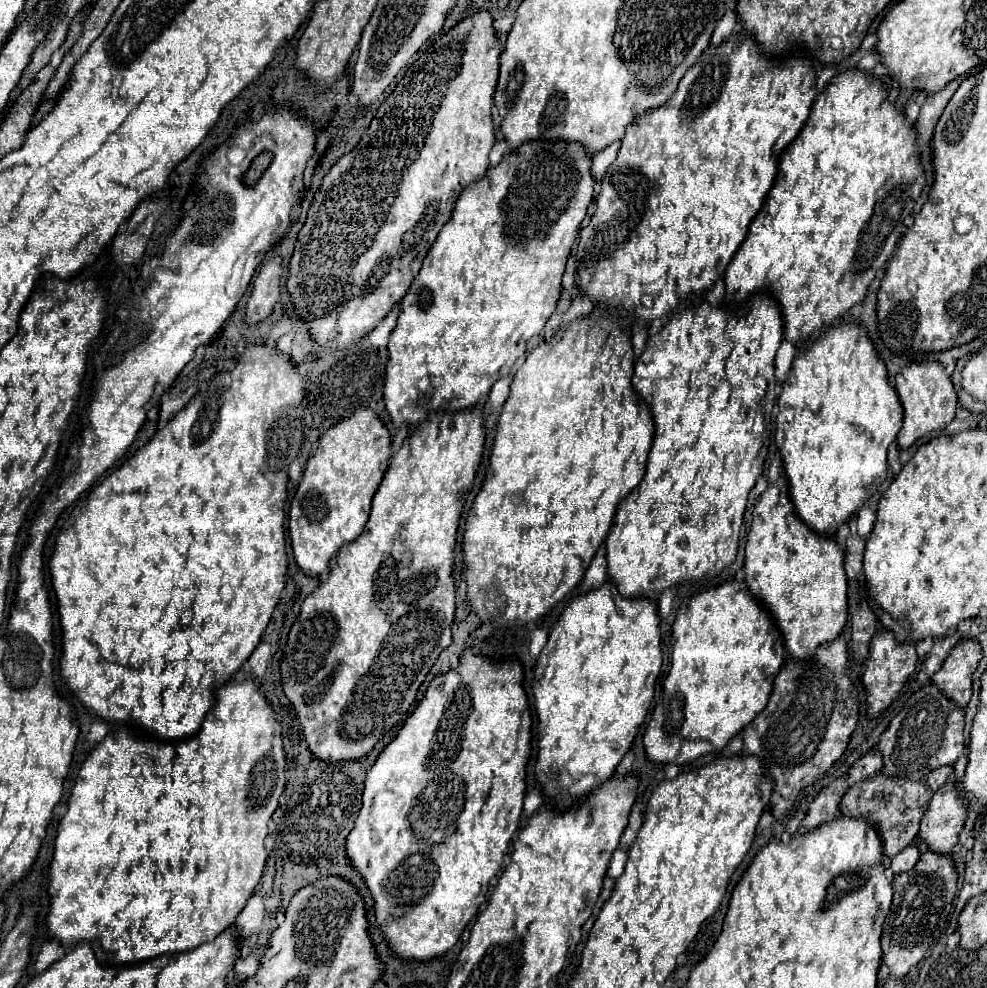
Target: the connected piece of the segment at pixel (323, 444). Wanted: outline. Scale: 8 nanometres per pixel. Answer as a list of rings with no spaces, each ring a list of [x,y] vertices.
[[[370,408],[352,412],[322,436],[298,484],[288,522],[294,558],[304,574],[322,574],[330,558],[362,534],[370,516],[370,502],[390,464],[390,454],[390,430]]]

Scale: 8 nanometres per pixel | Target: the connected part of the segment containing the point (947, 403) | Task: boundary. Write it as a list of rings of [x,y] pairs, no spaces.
[[[910,362],[906,364],[894,378],[896,392],[900,396],[900,402],[904,406],[904,426],[898,432],[898,448],[908,448],[922,436],[926,436],[932,430],[940,430],[948,426],[954,420],[956,406],[958,406],[958,396],[956,388],[952,384],[950,374],[944,370],[940,362]]]

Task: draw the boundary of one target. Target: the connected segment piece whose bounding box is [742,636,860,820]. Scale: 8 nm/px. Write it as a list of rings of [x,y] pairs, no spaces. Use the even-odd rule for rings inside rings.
[[[844,636],[822,644],[806,660],[788,660],[774,680],[768,706],[752,724],[744,728],[742,754],[758,756],[774,778],[770,808],[776,820],[782,820],[792,808],[796,796],[818,780],[846,750],[850,734],[858,722],[860,698],[850,680],[848,646]]]

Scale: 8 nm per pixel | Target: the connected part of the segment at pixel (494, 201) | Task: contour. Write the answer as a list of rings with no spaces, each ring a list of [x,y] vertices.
[[[530,140],[520,144],[520,148],[516,148],[514,152],[504,154],[502,162],[488,168],[486,176],[478,182],[468,184],[460,198],[456,200],[456,208],[452,212],[452,218],[448,220],[448,224],[440,230],[436,242],[432,244],[432,248],[428,250],[424,262],[422,262],[422,270],[420,274],[414,278],[410,290],[406,292],[406,296],[400,302],[400,316],[396,322],[396,328],[390,334],[390,342],[388,342],[388,352],[390,352],[390,362],[386,366],[386,386],[384,386],[384,402],[386,402],[386,410],[390,412],[390,418],[394,422],[394,426],[398,428],[400,422],[408,424],[408,430],[416,428],[416,424],[420,420],[428,418],[428,412],[436,412],[436,410],[466,410],[466,408],[474,408],[476,404],[482,404],[482,400],[488,396],[492,384],[510,374],[512,366],[526,356],[526,342],[534,340],[544,324],[548,322],[548,318],[552,316],[556,302],[560,298],[560,290],[562,290],[562,276],[566,270],[566,260],[570,256],[572,244],[578,236],[580,224],[582,220],[588,216],[588,206],[592,204],[592,196],[594,196],[594,174],[590,170],[592,164],[592,156],[586,152],[584,144],[578,142],[566,142],[566,140]]]

